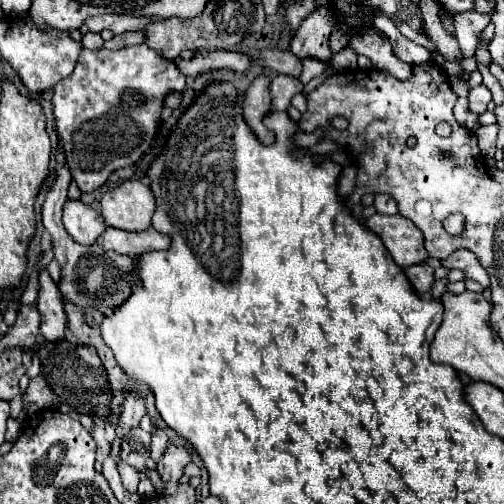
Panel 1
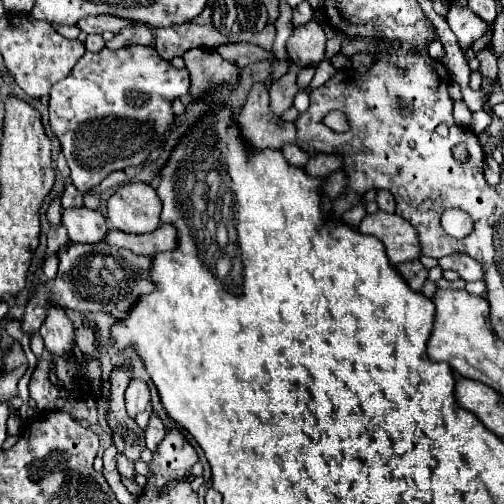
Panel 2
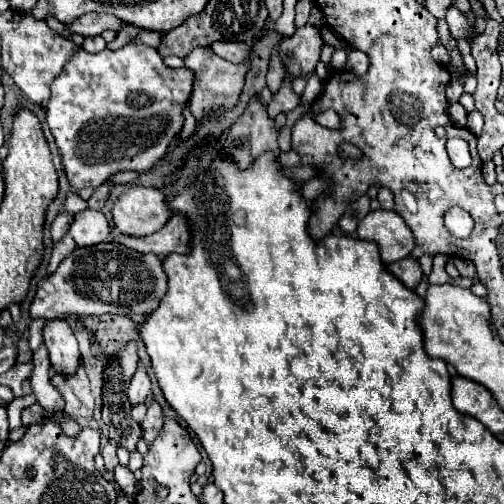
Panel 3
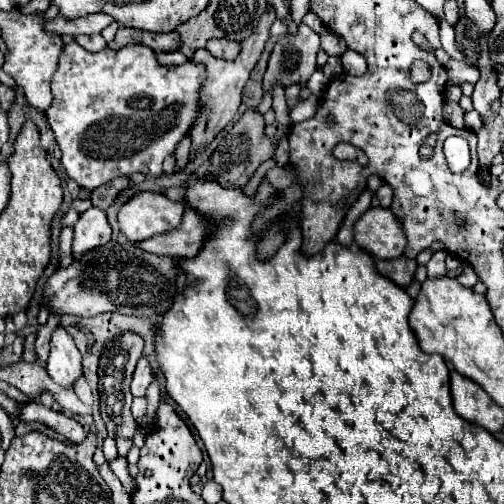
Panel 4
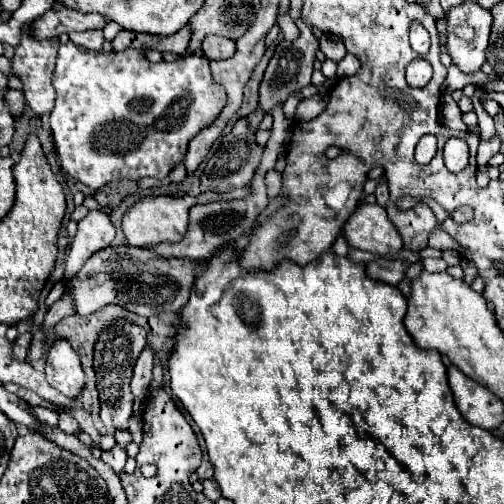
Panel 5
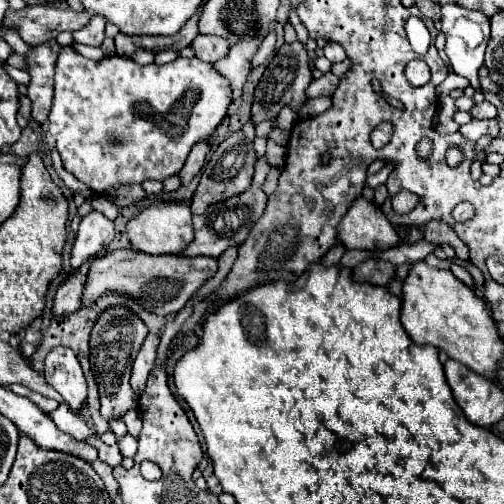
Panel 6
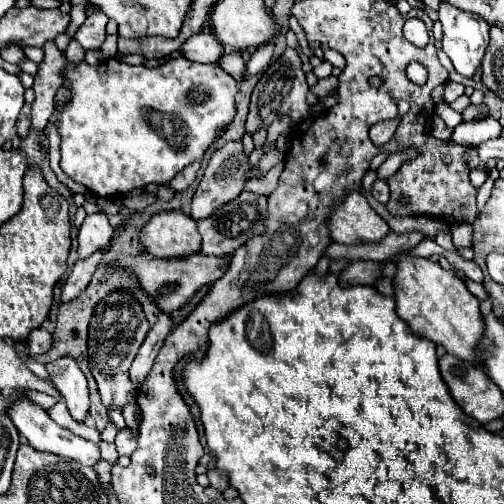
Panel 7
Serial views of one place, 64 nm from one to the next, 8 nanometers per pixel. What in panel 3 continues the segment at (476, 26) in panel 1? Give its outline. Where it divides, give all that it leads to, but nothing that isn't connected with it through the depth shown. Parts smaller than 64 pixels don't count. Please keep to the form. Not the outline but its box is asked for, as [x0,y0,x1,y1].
[446,6,474,38]

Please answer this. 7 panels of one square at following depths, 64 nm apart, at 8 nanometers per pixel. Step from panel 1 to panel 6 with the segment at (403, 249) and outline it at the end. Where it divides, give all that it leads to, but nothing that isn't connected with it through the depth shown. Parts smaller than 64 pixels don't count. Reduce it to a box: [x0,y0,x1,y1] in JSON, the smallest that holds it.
[338,196,400,250]

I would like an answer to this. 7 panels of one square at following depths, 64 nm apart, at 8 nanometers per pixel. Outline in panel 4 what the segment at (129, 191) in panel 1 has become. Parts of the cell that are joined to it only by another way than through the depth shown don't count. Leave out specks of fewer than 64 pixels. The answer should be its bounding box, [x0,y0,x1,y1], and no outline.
[118,190,188,242]

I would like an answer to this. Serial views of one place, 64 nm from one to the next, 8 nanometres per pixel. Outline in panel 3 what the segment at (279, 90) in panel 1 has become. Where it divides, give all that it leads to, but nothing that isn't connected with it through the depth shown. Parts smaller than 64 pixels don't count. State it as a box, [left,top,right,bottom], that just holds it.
[268,80,300,118]

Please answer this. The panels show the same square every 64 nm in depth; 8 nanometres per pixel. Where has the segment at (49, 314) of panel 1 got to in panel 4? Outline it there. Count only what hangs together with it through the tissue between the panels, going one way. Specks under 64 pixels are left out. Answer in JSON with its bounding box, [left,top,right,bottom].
[46,328,82,388]

